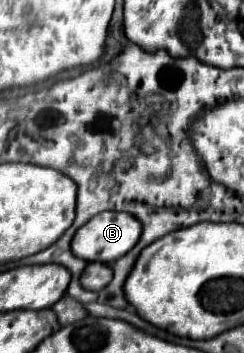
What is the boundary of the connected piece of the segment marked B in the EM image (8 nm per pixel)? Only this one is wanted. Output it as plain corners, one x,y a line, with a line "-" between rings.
104,211
100,215
94,215
86,225
82,225
74,239
72,239
72,253
88,263
100,261
100,263
112,263
118,257
126,255
140,239
142,225
136,217
128,213
116,213
116,211

